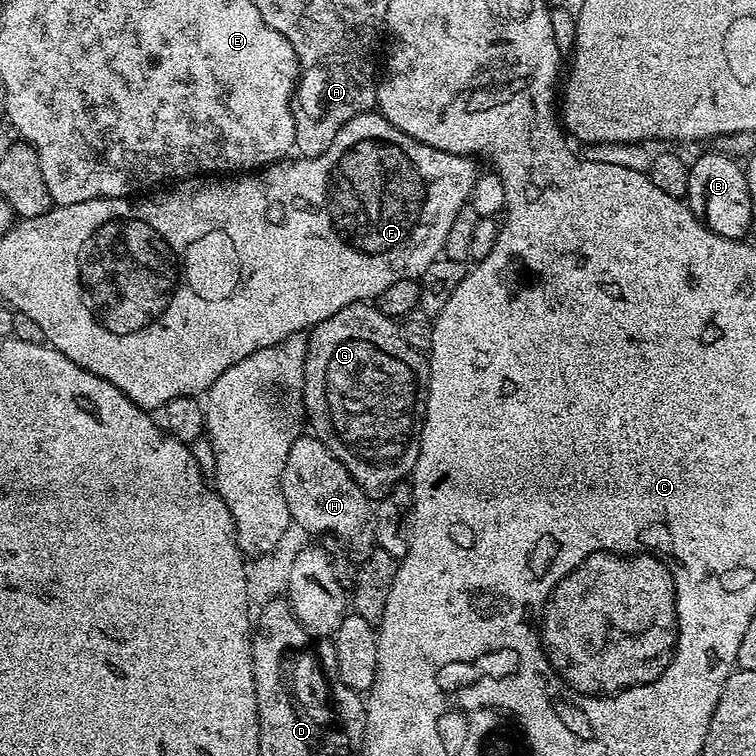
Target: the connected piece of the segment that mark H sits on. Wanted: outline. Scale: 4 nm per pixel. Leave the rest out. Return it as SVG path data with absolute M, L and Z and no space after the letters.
M311 434L297 435L293 439L280 485L293 525L304 532L320 532L336 536L353 560L364 560L376 549L376 509L373 501L361 490L358 482L334 454Z

